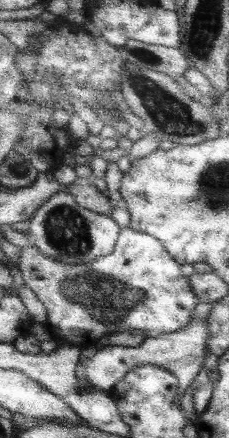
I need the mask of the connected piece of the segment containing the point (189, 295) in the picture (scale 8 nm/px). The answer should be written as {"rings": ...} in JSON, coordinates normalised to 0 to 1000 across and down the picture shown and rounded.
{"rings":[[[563,518],[524,527],[498,575],[419,596],[275,600],[197,582],[166,564],[118,559],[87,568],[79,610],[105,630],[109,653],[153,667],[201,699],[205,751],[227,774],[349,795],[502,758],[563,753],[690,769],[786,756],[825,742],[843,708],[878,692],[821,632],[790,626],[790,600],[734,575],[703,548]]]}

